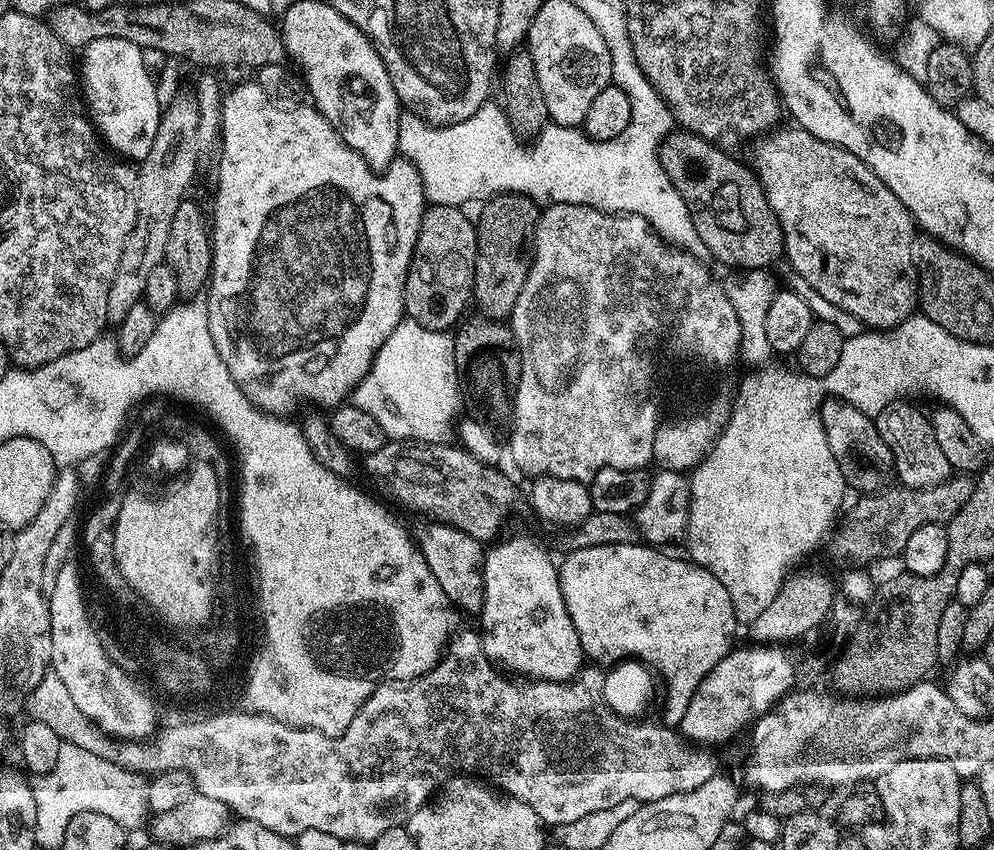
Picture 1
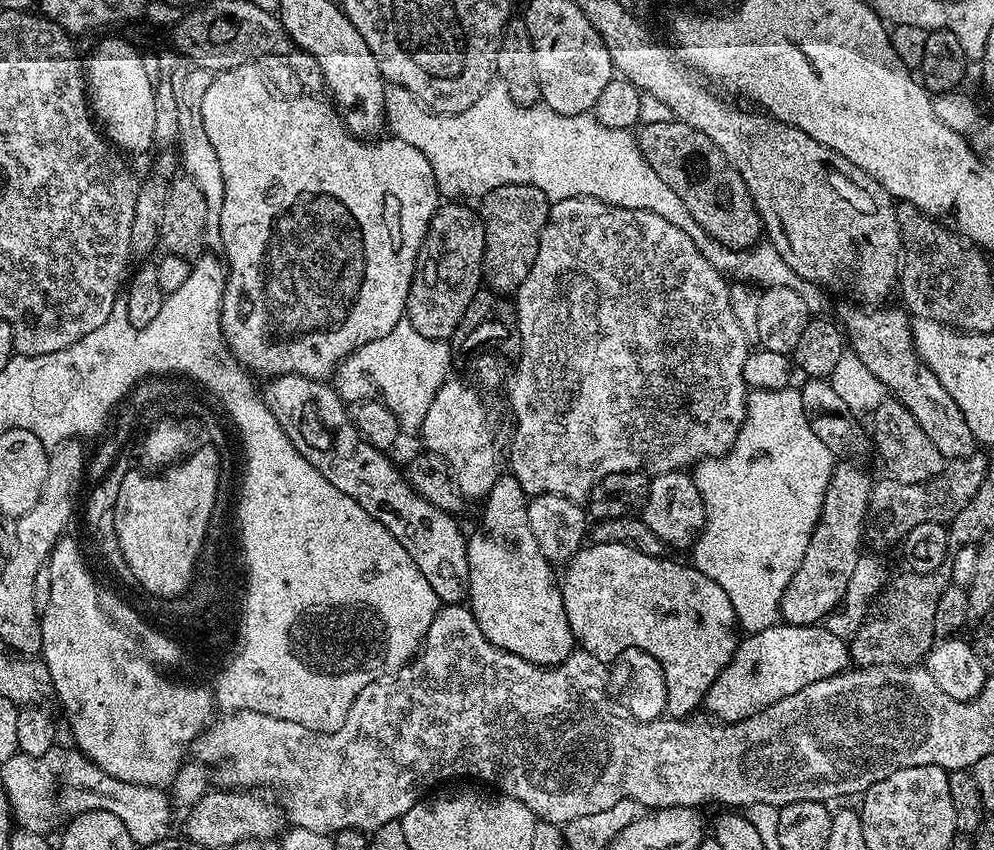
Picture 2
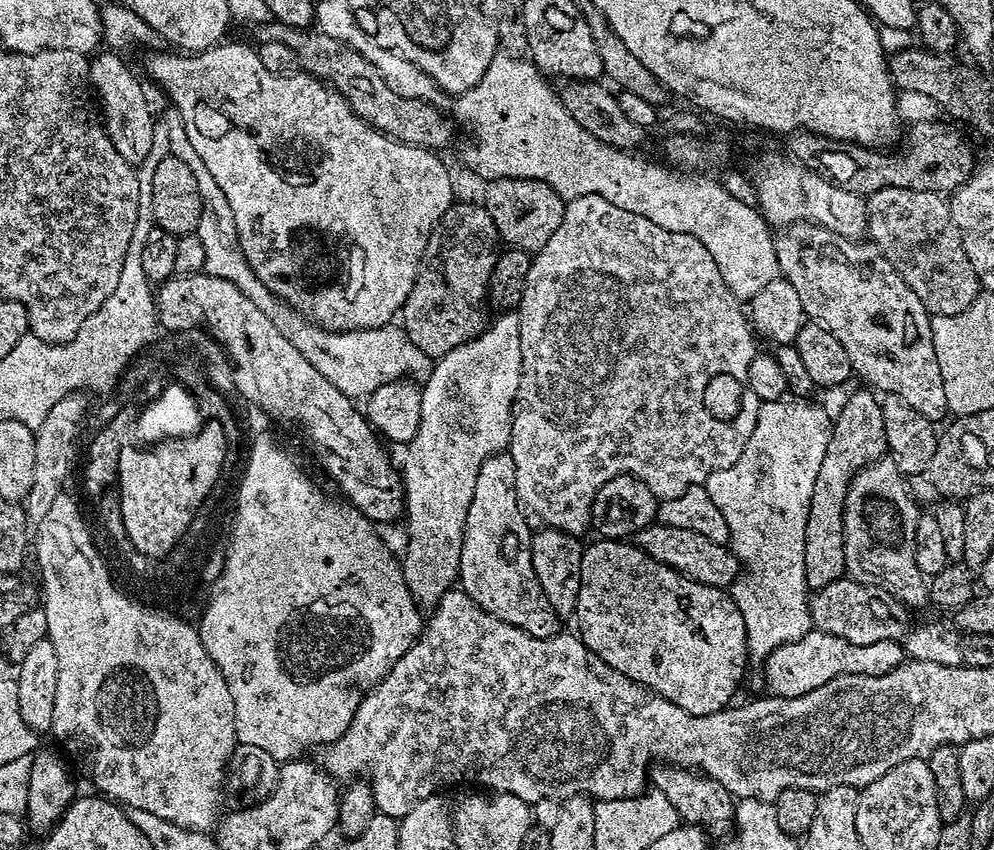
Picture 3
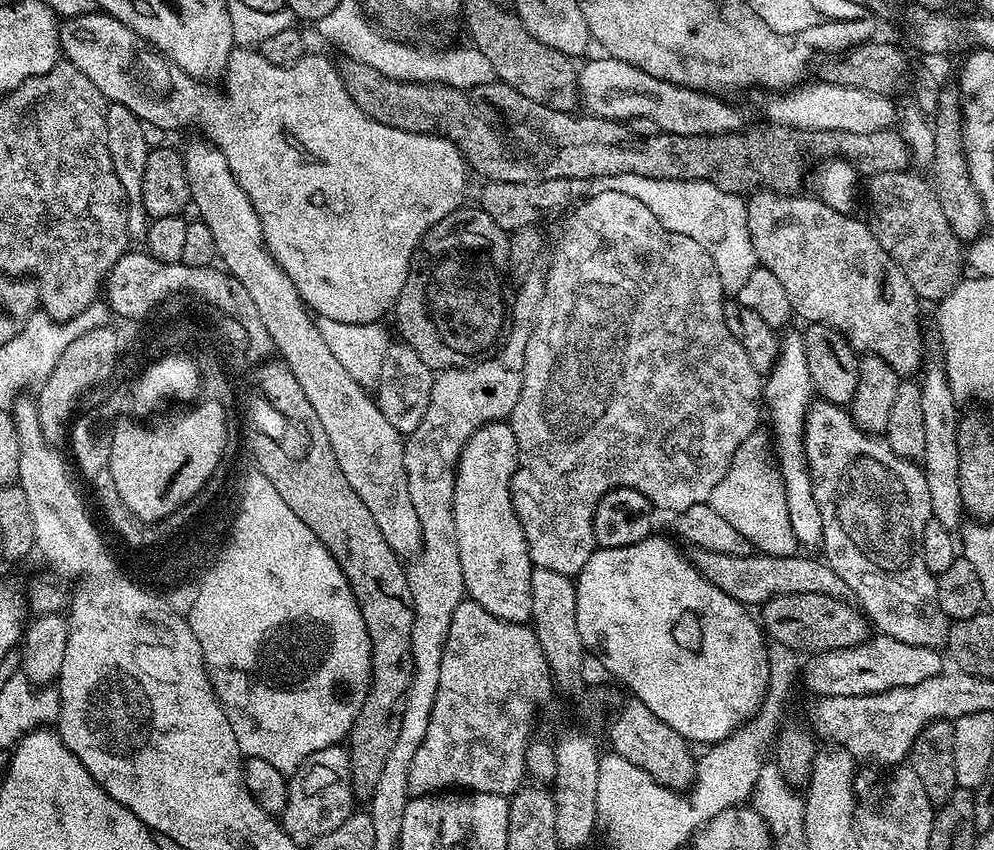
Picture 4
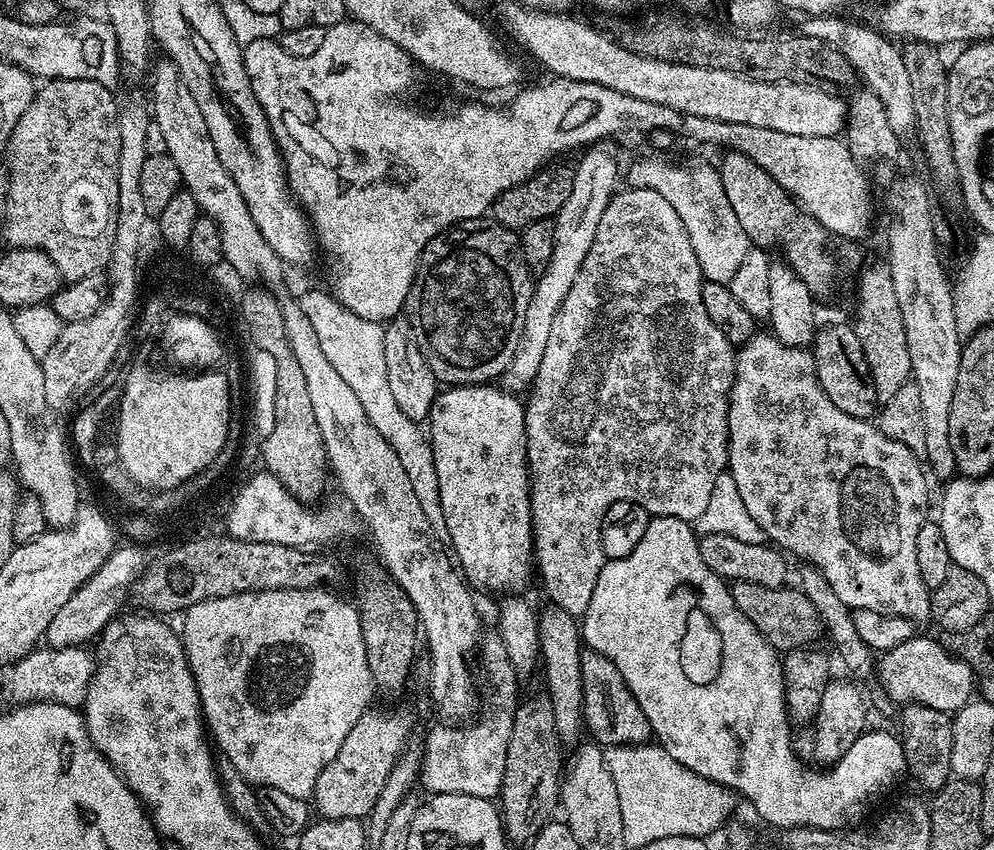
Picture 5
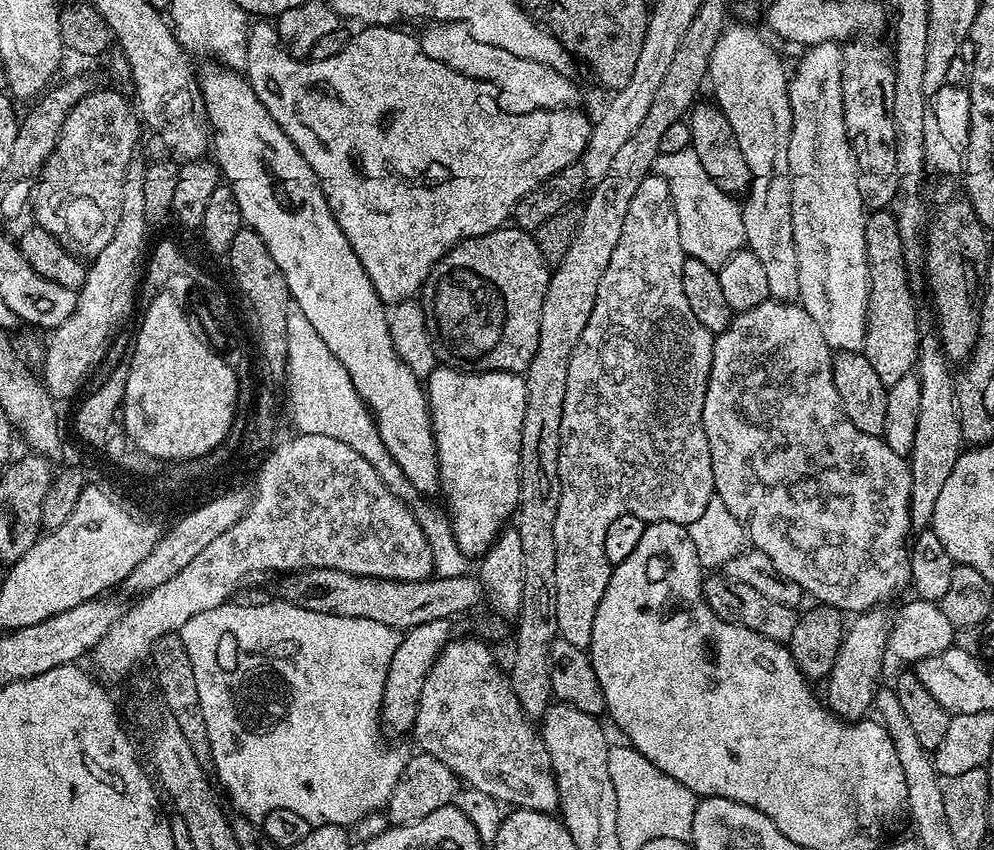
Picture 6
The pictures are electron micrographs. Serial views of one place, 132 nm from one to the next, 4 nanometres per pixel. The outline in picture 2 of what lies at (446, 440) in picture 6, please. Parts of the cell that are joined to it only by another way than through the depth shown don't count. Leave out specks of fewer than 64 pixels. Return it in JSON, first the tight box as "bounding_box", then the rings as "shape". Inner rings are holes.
{"bounding_box":[467,474,574,668],"shape":[[[511,474],[497,475],[494,486],[487,496],[483,497],[484,513],[480,516],[480,529],[467,537],[468,542],[468,594],[467,603],[472,609],[474,618],[494,642],[502,650],[510,654],[518,654],[518,658],[526,658],[526,662],[537,664],[540,668],[550,668],[560,664],[574,651],[574,641],[570,622],[564,609],[564,594],[554,573],[553,565],[538,550],[538,542],[534,542],[534,533],[530,530],[528,517],[529,497],[522,490],[518,478]]]}

